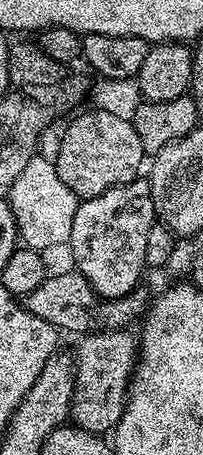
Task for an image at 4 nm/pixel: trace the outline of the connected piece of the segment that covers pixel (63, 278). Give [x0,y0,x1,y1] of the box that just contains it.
[22,269,150,332]

